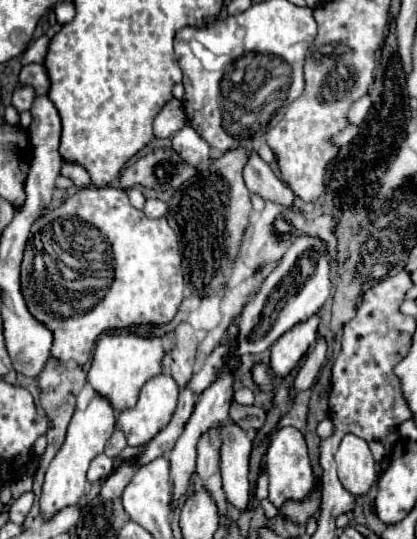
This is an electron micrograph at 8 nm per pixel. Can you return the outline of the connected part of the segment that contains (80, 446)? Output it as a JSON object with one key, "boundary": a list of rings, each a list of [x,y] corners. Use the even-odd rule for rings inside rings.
{"boundary":[[[95,395],[91,399],[91,403],[87,405],[85,411],[75,409],[69,427],[67,427],[67,435],[65,441],[61,445],[61,449],[57,451],[57,455],[53,457],[47,473],[45,473],[45,483],[43,483],[43,493],[41,493],[41,511],[43,511],[43,519],[45,517],[53,517],[53,513],[57,513],[57,509],[63,509],[65,505],[77,505],[77,501],[83,497],[85,489],[87,489],[87,469],[93,457],[97,457],[99,453],[103,453],[105,443],[109,441],[111,433],[117,427],[117,409],[113,409],[113,405],[101,397]]]}

